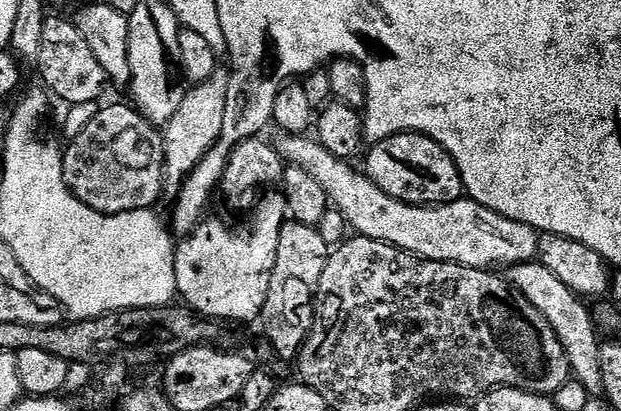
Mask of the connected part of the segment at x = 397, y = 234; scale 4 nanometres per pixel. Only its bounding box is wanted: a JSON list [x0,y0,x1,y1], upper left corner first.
[278,134,541,270]

